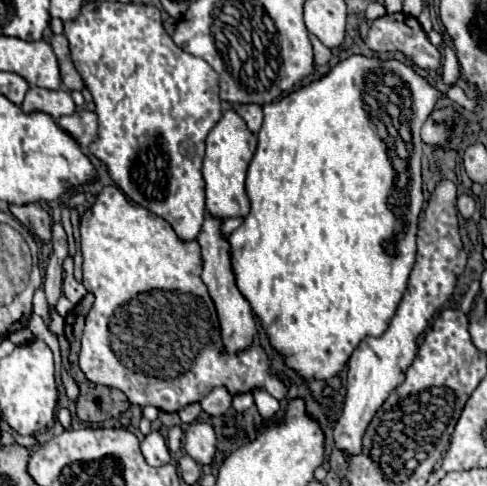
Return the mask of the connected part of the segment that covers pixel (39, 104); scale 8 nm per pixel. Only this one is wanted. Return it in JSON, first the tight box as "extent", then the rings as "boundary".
{"extent":[20,88,74,120],"boundary":[[[30,88],[24,96],[24,102],[20,106],[26,114],[40,110],[50,114],[54,120],[66,116],[66,114],[74,114],[74,100],[70,96],[70,92],[58,88],[58,90],[46,90],[46,88]]]}

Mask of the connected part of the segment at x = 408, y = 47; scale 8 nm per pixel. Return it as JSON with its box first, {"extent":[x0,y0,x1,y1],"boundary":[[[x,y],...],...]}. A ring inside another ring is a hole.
{"extent":[368,12,440,68],"boundary":[[[404,12],[386,14],[372,22],[368,38],[372,50],[396,50],[410,56],[420,68],[438,68],[440,52],[430,44],[426,32],[414,16]]]}

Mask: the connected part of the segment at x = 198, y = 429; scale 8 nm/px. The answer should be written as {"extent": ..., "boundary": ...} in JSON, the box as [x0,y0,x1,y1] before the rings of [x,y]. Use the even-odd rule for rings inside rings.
{"extent":[186,422,216,466],"boundary":[[[194,422],[186,430],[186,454],[192,456],[200,466],[208,466],[216,454],[216,434],[210,424]]]}

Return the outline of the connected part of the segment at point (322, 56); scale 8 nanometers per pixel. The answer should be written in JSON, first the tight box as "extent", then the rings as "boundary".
{"extent":[310,34,332,64],"boundary":[[[310,34],[310,42],[314,46],[314,62],[316,64],[326,64],[330,60],[330,56],[332,56],[330,48],[326,48],[314,34]]]}

